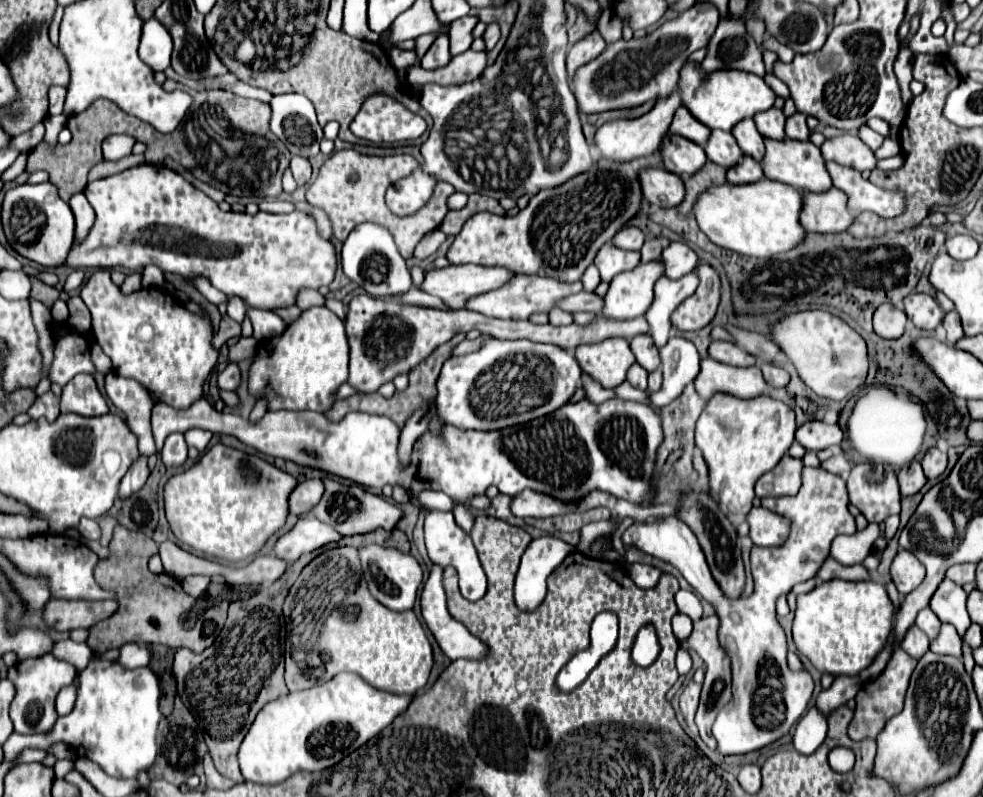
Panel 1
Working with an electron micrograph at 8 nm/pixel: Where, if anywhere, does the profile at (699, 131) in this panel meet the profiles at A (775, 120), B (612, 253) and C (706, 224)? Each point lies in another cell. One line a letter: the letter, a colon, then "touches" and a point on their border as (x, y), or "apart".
A: apart
B: apart
C: apart

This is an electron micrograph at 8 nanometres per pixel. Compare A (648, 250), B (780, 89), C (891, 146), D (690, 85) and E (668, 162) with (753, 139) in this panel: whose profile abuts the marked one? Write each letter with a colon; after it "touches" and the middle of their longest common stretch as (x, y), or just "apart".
A: apart
B: apart
C: apart
D: touches (739, 121)
E: apart

